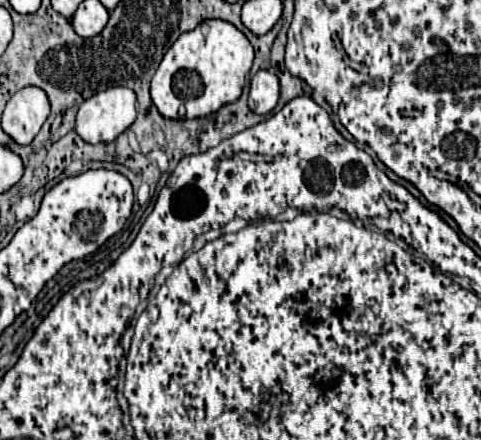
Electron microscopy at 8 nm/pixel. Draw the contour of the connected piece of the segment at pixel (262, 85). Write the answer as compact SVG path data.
M258 71L250 81L250 95L248 95L248 107L256 115L268 115L280 95L280 83L276 73L272 71Z

